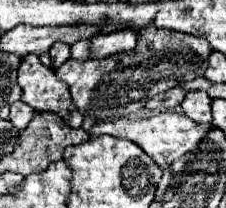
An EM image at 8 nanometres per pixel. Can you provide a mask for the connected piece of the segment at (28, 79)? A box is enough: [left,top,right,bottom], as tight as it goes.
[18,55,76,119]

